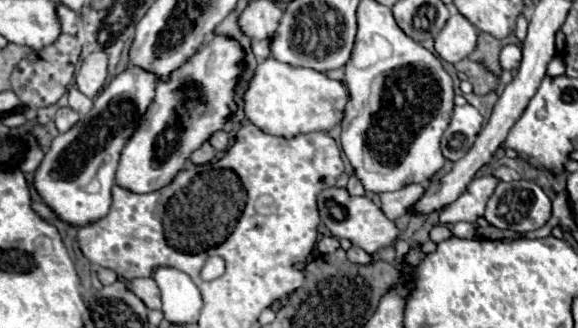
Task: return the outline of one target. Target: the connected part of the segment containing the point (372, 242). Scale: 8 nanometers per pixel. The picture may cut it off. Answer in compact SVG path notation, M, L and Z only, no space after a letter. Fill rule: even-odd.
M329 187L323 189L317 197L317 207L319 215L325 223L325 227L333 233L337 239L349 239L355 247L365 249L367 253L375 253L381 247L387 247L395 243L397 239L397 227L393 221L389 221L383 211L369 199L369 197L353 197L347 193L347 189L341 187Z

